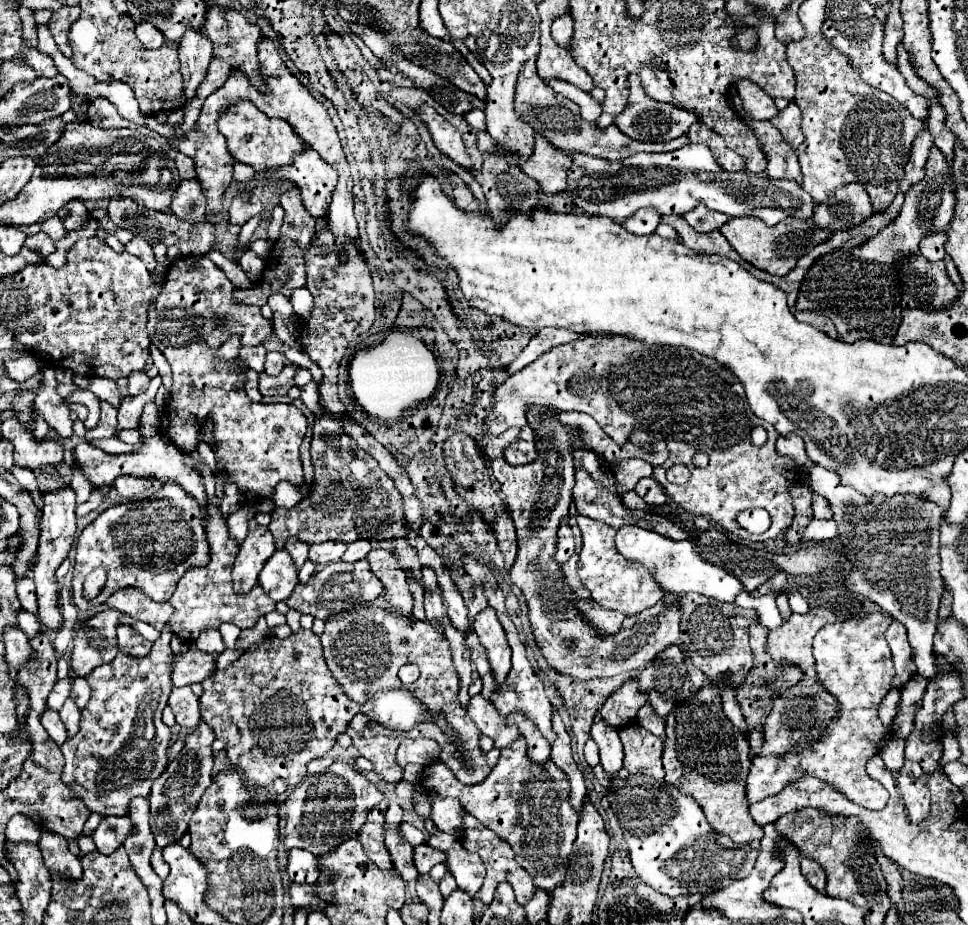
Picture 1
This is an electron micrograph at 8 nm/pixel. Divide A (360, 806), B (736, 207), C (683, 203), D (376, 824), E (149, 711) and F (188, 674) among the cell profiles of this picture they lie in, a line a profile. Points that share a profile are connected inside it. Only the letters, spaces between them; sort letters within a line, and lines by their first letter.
A
B C
D
E
F

